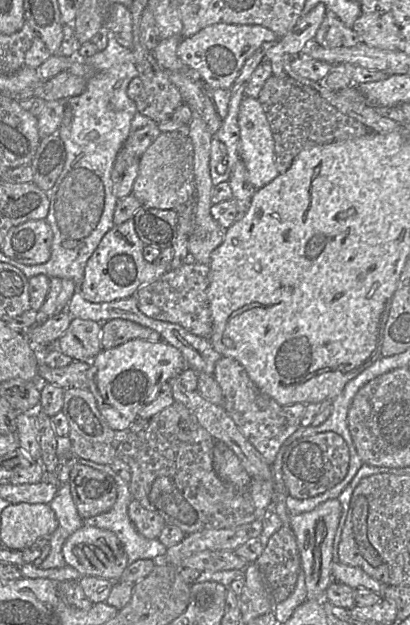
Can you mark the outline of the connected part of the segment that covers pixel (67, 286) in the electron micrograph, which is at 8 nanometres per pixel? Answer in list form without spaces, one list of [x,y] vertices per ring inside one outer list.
[[[50,278],[49,290],[44,303],[37,312],[36,324],[42,324],[51,316],[67,310],[75,291],[75,284],[67,278]]]

